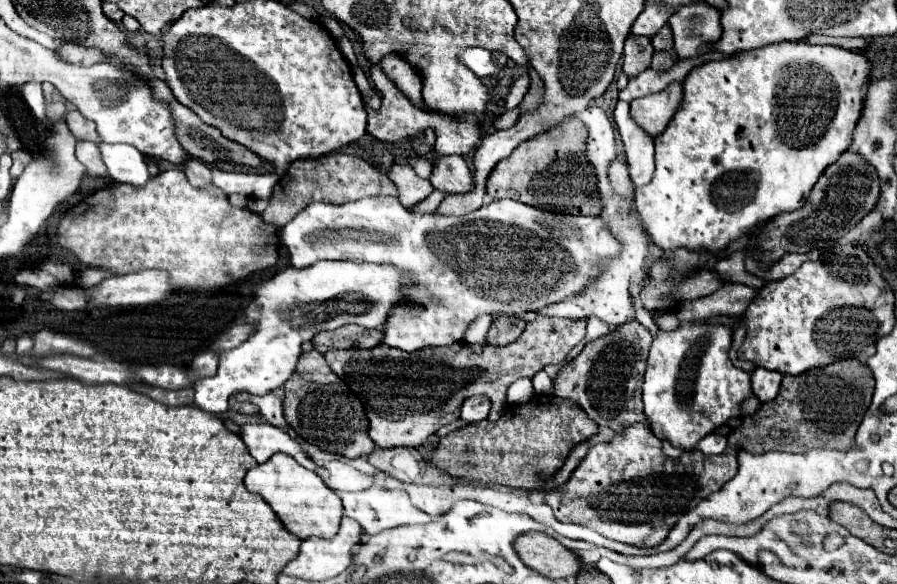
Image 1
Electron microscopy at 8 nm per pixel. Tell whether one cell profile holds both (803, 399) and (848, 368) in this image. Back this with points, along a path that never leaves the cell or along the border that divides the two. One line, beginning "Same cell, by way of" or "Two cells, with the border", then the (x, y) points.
Same cell, by way of (843, 384)

